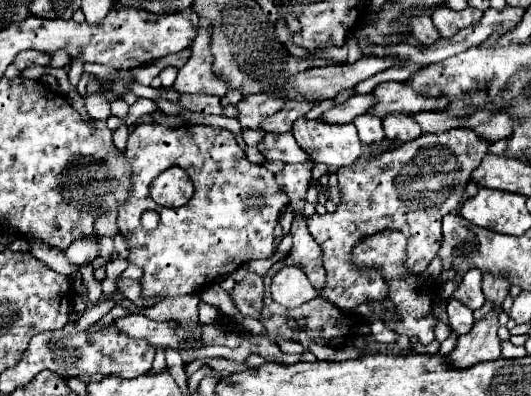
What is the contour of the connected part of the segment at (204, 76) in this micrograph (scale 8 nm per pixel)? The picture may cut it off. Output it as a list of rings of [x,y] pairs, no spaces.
[[[200,18],[198,22],[198,38],[192,42],[190,50],[192,56],[178,70],[178,78],[174,82],[174,90],[180,94],[216,94],[224,96],[228,92],[226,82],[214,76],[212,72],[212,52],[210,52],[210,40],[212,40],[212,23],[207,18]]]

